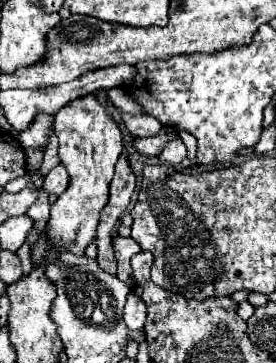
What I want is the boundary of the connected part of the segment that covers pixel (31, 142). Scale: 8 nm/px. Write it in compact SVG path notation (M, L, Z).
M37 114L37 118L33 120L33 124L21 132L21 144L25 148L41 148L45 150L45 140L47 140L47 134L49 130L53 128L53 116L49 114Z

